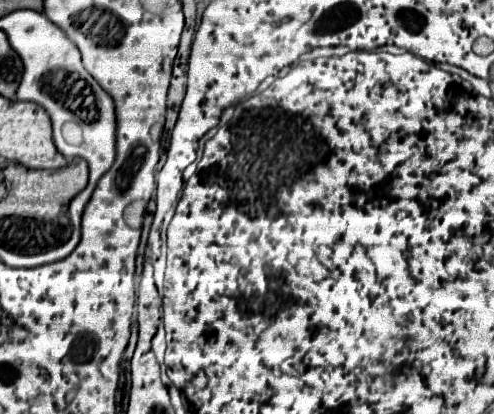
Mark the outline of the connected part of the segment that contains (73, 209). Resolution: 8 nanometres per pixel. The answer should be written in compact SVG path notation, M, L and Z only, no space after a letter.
M77 195L71 205L69 205L69 219L71 219L71 225L75 229L75 235L79 233L79 219L81 219L81 213L83 213L83 205L89 201L89 197L85 199L83 195Z

